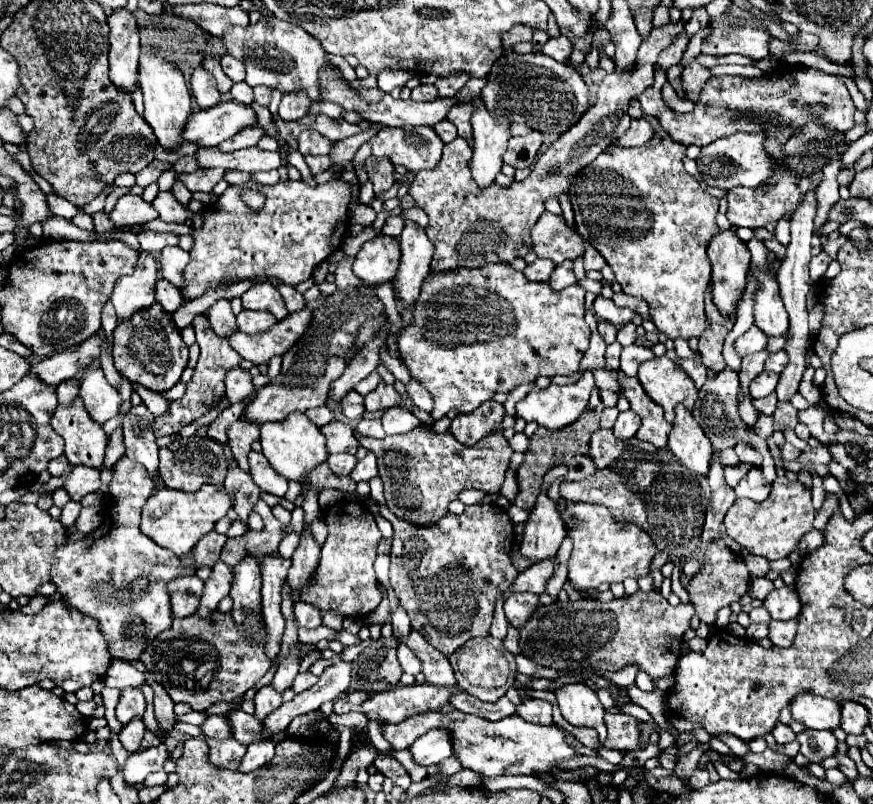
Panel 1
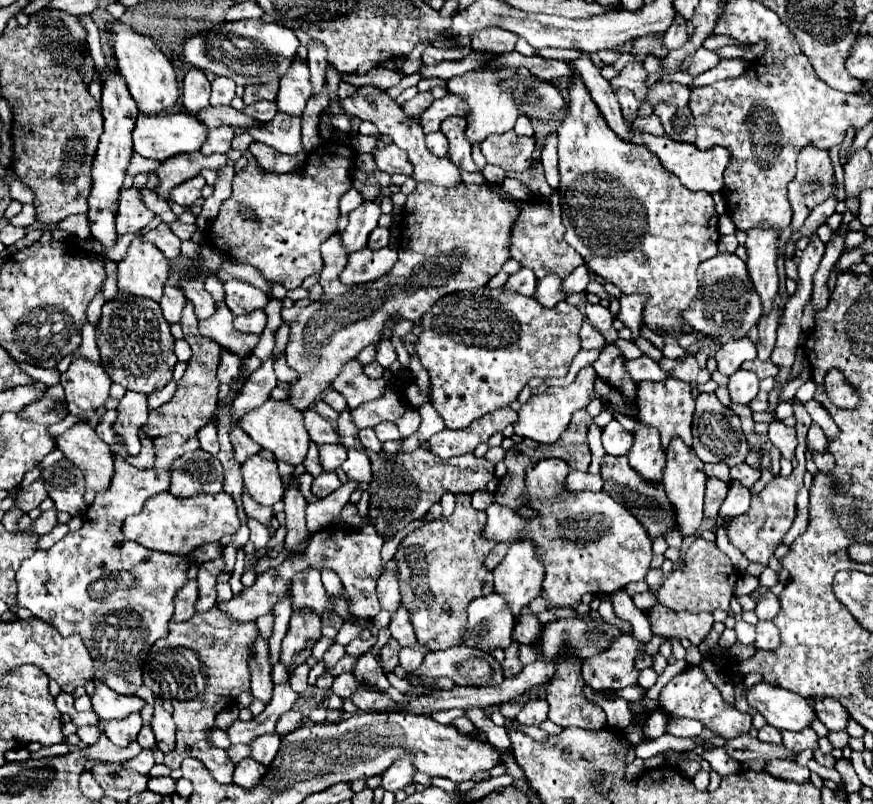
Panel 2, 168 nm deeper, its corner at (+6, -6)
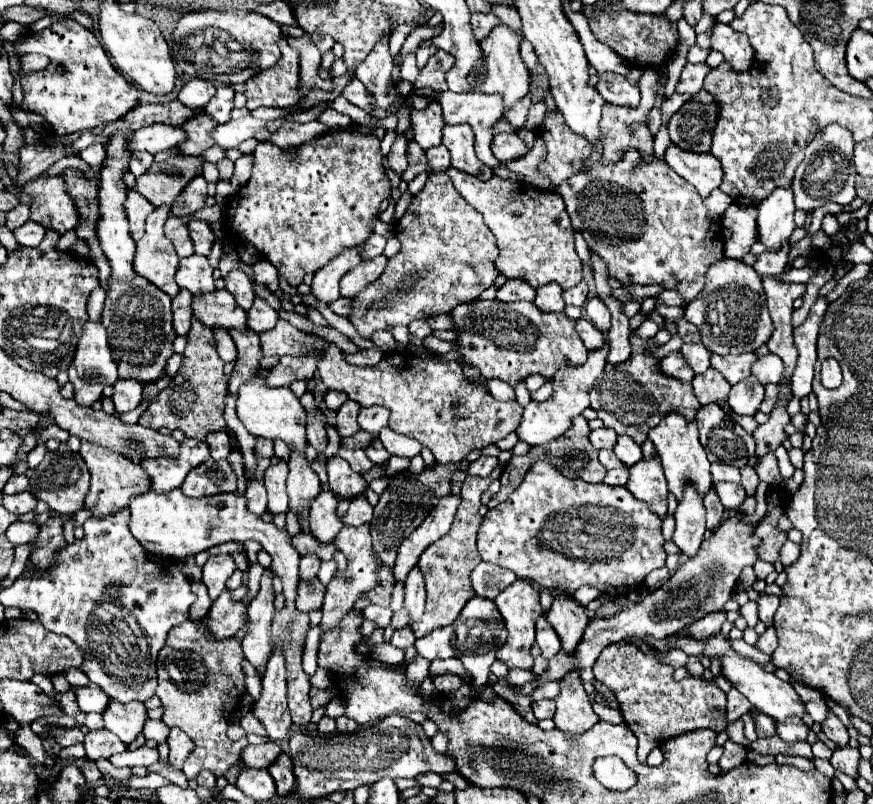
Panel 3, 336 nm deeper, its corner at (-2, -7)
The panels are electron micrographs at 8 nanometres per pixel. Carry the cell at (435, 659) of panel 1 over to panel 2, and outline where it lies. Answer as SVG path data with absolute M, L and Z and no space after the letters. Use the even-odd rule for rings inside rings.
M400 606L400 610L392 616L392 622L390 622L390 634L392 638L400 644L400 646L412 646L418 642L416 634L414 634L414 628L410 624L410 618L408 618L408 612Z

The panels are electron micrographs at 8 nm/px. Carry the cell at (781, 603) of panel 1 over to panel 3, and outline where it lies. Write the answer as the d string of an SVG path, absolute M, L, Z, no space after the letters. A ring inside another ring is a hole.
M762 595L758 599L758 613L760 613L760 621L768 627L774 623L774 613L780 605L780 599L776 595Z

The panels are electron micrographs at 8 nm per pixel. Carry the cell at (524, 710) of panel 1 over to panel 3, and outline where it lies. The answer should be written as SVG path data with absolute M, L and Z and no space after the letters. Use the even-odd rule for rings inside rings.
M550 699L534 701L534 703L532 703L532 711L534 711L536 719L546 719L546 717L552 717L552 715L554 715L554 711L556 711L556 703L550 701Z

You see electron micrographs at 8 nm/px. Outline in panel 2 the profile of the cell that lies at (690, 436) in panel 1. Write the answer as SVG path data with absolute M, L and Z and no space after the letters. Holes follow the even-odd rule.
M674 438L666 450L666 468L664 468L664 488L670 498L670 502L676 508L676 520L680 526L682 536L692 536L702 522L702 502L704 502L704 486L706 486L706 472L704 472L704 462L700 462L690 446L684 446L680 438Z

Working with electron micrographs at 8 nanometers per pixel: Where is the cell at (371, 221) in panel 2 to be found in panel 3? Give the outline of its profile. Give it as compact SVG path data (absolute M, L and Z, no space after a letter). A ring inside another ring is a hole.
M362 245L358 247L350 247L346 249L344 253L340 253L336 259L332 259L324 269L316 271L314 273L314 281L312 281L312 289L310 289L310 295L324 303L324 305L330 305L332 301L340 299L340 287L338 287L338 281L340 277L354 269L356 263L360 263L360 249Z

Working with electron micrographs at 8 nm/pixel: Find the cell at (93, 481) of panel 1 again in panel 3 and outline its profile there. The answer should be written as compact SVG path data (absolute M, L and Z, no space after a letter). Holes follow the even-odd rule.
M60 443L60 447L56 451L46 451L42 463L34 469L34 475L30 477L28 491L32 495L36 495L38 501L48 503L48 507L52 511L64 513L64 515L74 515L84 505L88 485L90 485L90 473L86 469L86 463L84 463L82 455L72 453L66 443Z

